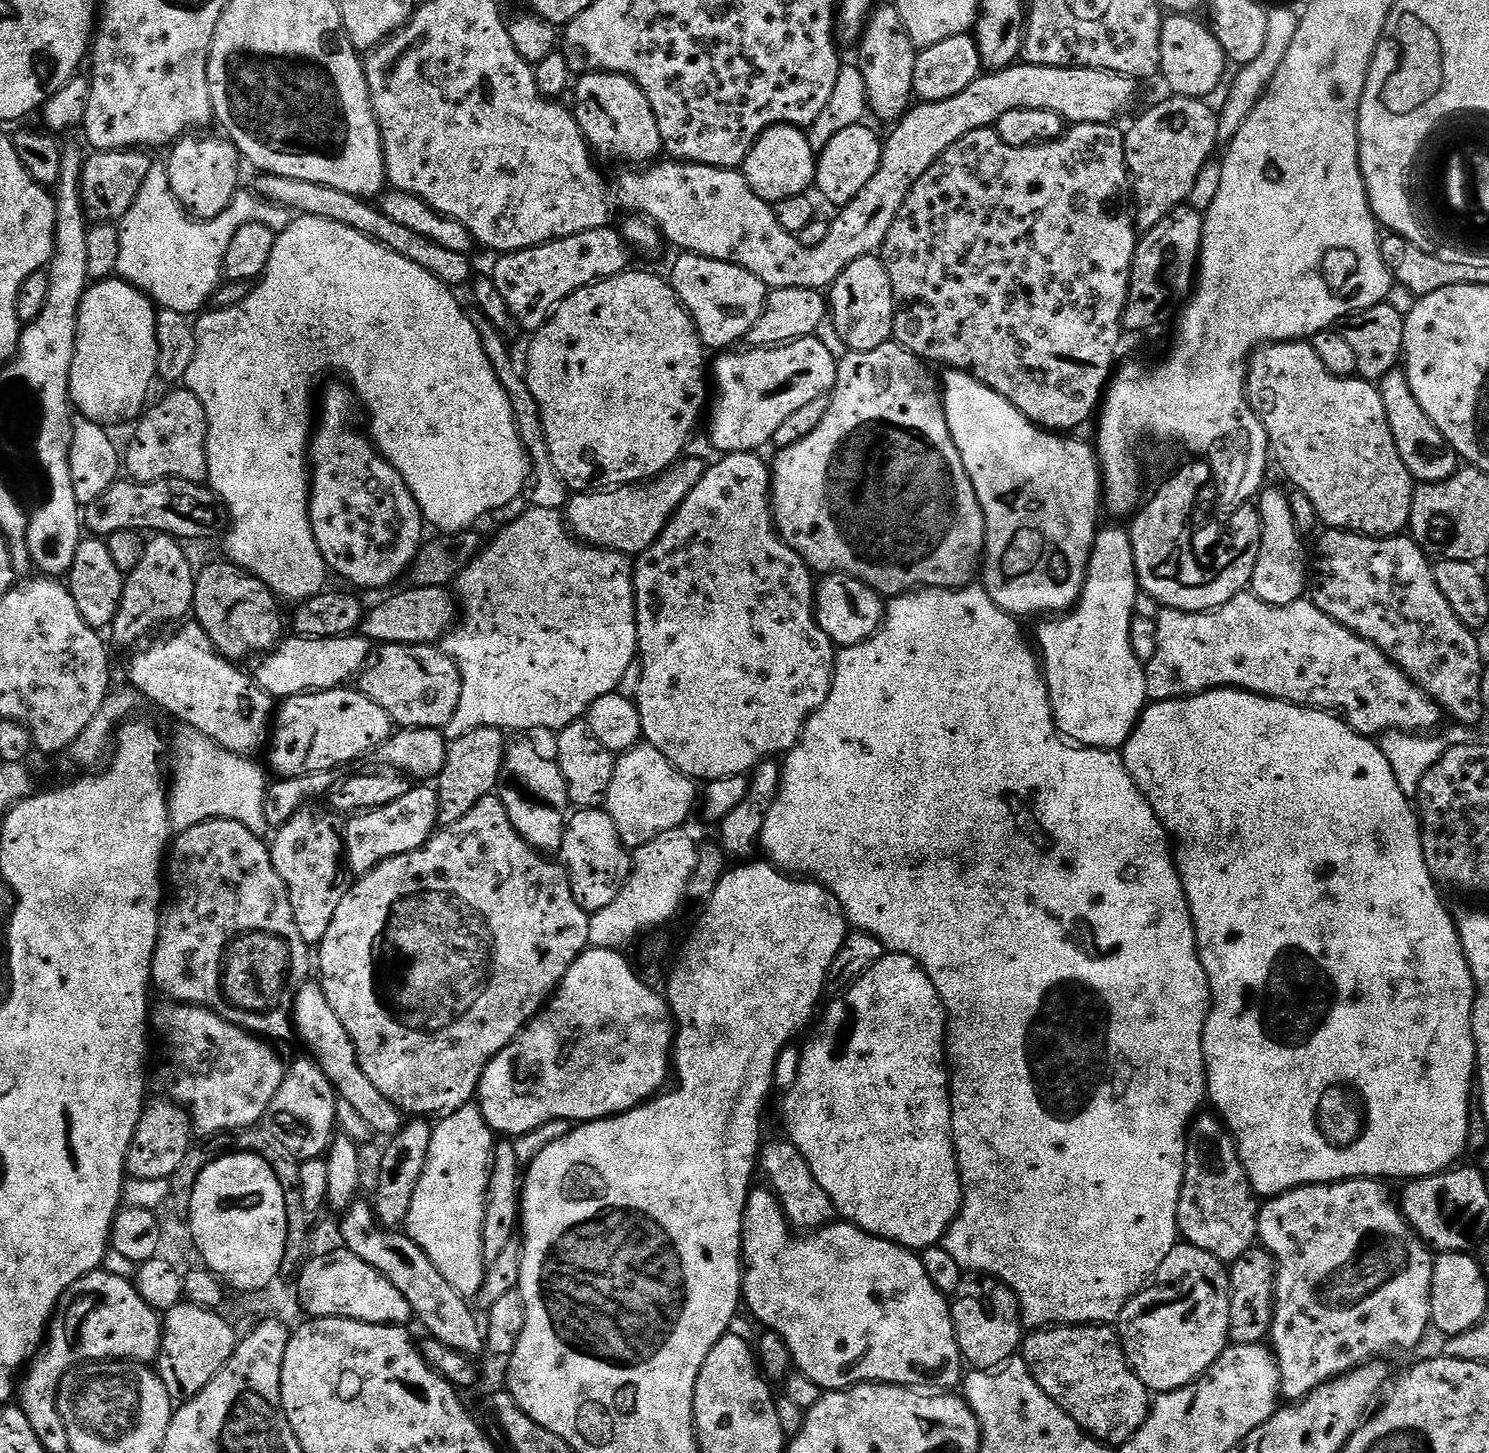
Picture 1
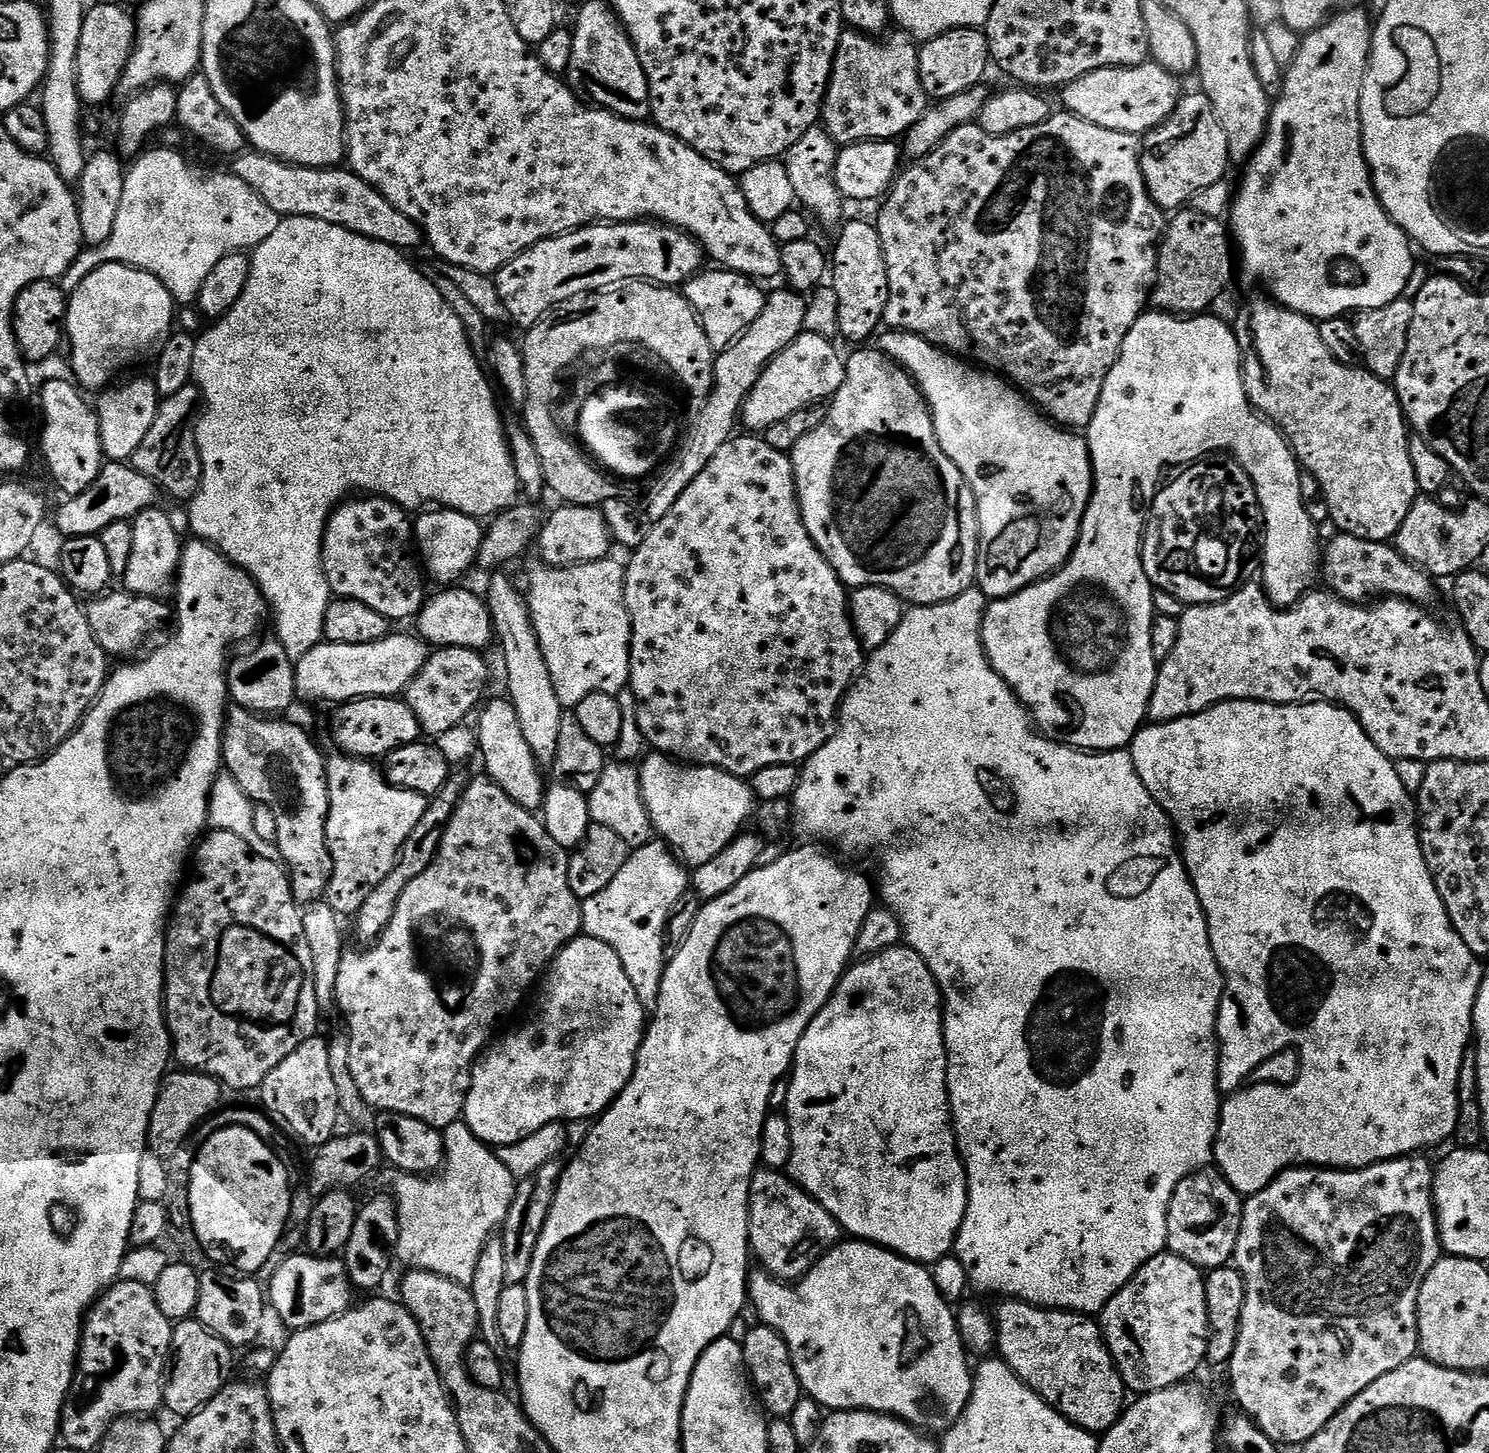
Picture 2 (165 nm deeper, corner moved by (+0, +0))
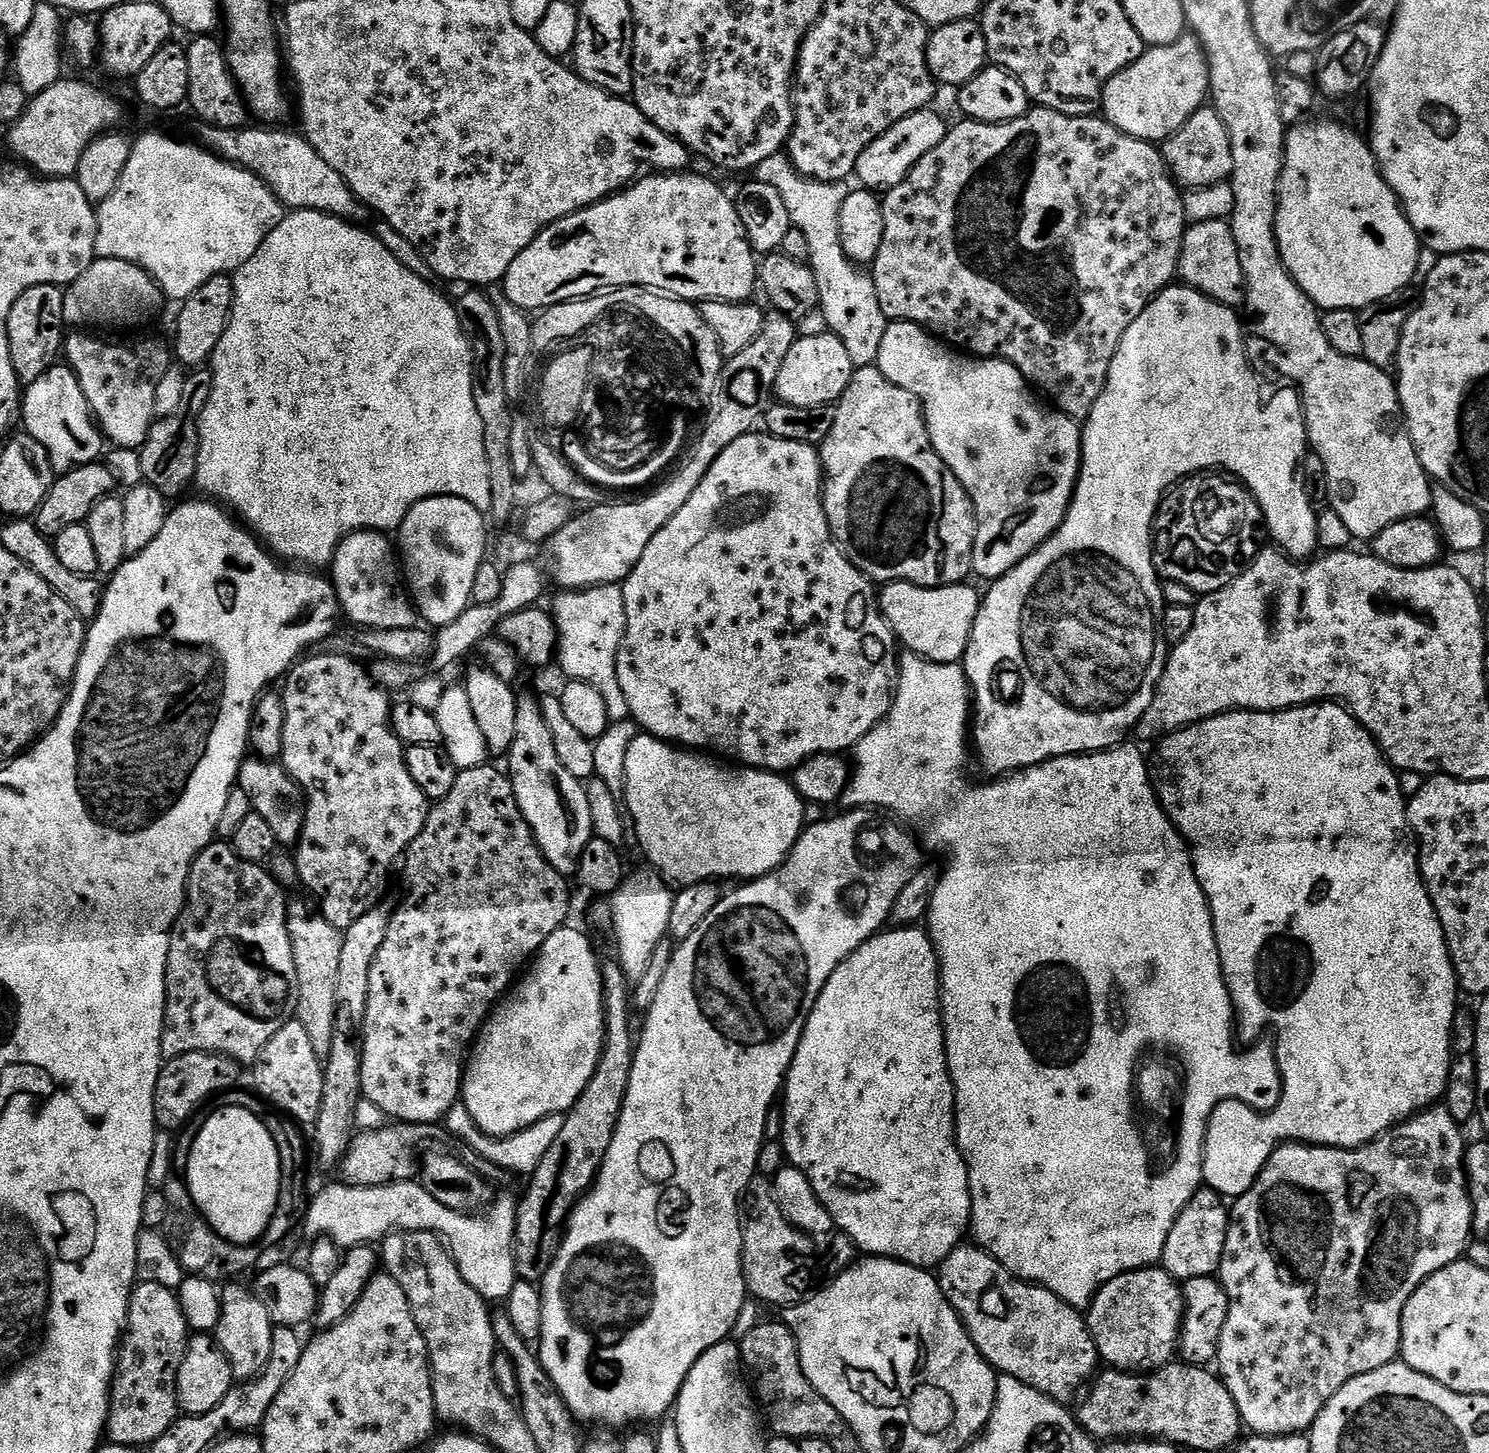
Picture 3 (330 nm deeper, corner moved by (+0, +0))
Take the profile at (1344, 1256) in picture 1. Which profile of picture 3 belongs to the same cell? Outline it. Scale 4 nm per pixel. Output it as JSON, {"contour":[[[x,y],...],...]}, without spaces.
{"contour":[[[1432,1106],[1410,1120],[1392,1128],[1376,1140],[1361,1148],[1325,1148],[1299,1142],[1285,1142],[1272,1151],[1271,1158],[1258,1174],[1254,1186],[1231,1205],[1226,1250],[1222,1254],[1218,1279],[1228,1295],[1226,1326],[1222,1326],[1222,1338],[1215,1363],[1220,1364],[1218,1375],[1226,1390],[1238,1406],[1243,1427],[1258,1436],[1294,1436],[1311,1429],[1318,1414],[1355,1376],[1370,1374],[1382,1366],[1393,1363],[1400,1355],[1402,1338],[1402,1310],[1404,1304],[1418,1290],[1426,1278],[1438,1270],[1450,1266],[1467,1253],[1472,1230],[1472,1199],[1468,1193],[1468,1178],[1464,1174],[1466,1139],[1461,1125],[1450,1118],[1448,1109]]]}

